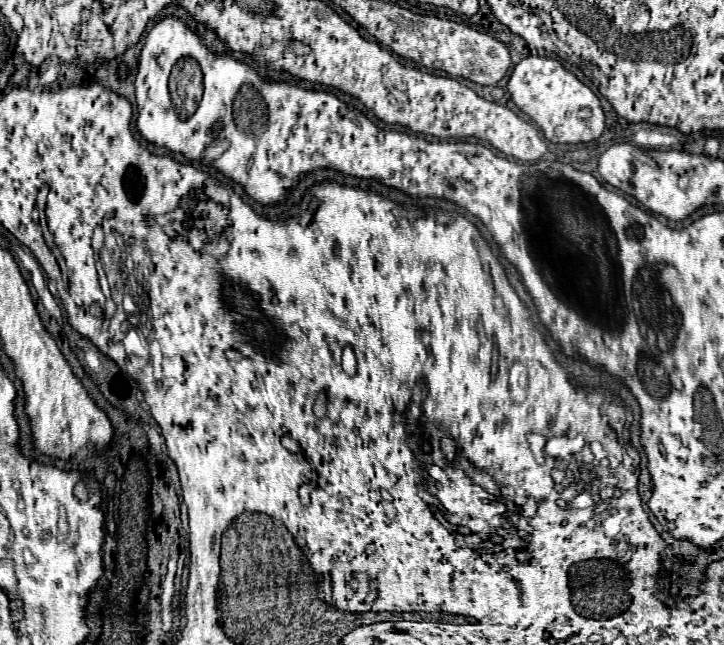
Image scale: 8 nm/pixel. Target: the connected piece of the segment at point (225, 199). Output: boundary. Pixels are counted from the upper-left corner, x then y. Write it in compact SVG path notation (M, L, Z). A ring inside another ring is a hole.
M212 178L206 180L204 194L208 196L209 200L224 205L224 208L230 206L228 189Z

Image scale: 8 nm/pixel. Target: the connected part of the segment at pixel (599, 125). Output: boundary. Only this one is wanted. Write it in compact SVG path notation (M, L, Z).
M542 56L524 58L508 80L508 92L514 104L528 114L554 144L588 143L604 132L604 112L598 96L558 60Z

